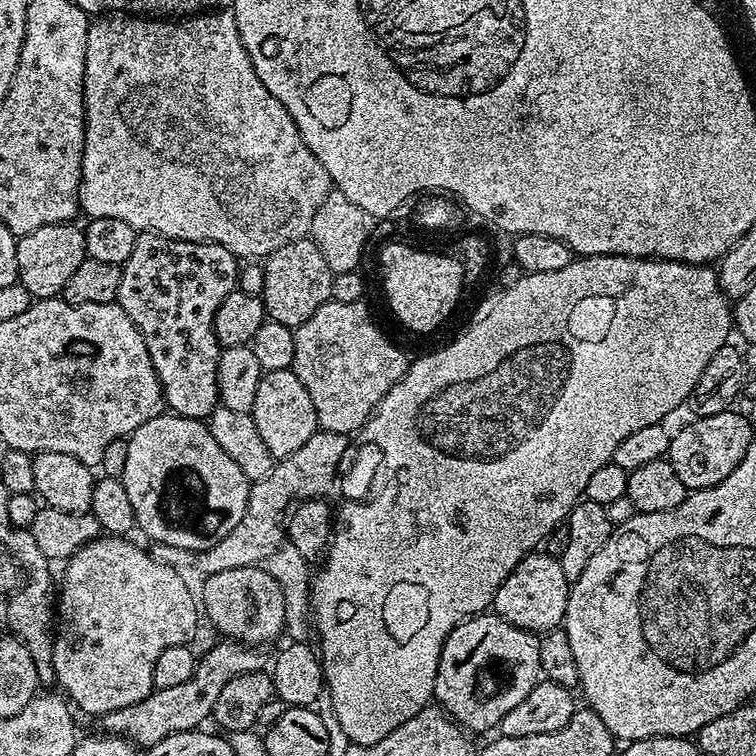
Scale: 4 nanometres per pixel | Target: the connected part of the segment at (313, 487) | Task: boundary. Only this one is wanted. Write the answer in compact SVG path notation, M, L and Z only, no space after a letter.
M319 429L301 449L279 459L270 474L266 474L266 478L255 481L249 487L246 514L242 514L242 522L238 522L238 526L234 526L234 530L230 530L226 538L195 557L200 574L213 576L222 570L258 566L278 550L286 540L286 525L293 507L302 500L327 497L327 492L331 488L333 490L348 443L349 437Z

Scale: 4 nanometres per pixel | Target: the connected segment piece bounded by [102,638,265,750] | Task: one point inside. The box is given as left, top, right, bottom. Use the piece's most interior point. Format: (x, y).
(173, 709)

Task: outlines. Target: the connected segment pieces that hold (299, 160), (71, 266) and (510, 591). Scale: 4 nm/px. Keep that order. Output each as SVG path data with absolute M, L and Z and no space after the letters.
M209 10L187 18L145 18L139 14L108 14L96 18L88 25L86 34L86 70L84 71L84 153L82 154L82 182L80 183L80 207L88 218L122 218L130 222L137 233L157 232L159 236L217 244L230 250L237 258L266 258L274 250L290 242L305 239L311 233L314 214L318 206L333 191L326 166L310 154L310 146L302 142L294 118L262 86L262 78L254 74L254 66L242 46L238 26L231 11Z
M79 223L51 224L41 226L30 234L19 237L16 242L18 258L18 283L36 300L50 300L59 297L66 282L70 282L74 270L82 266L86 258L84 229Z
M544 550L529 552L514 570L510 570L506 582L498 586L498 594L494 594L490 608L495 615L510 622L510 626L537 634L553 632L563 625L569 587L570 582L566 574L562 574L562 566L555 555L547 556Z

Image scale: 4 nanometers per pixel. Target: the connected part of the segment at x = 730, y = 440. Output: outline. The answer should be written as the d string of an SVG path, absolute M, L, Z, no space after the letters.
M736 411L696 416L669 439L666 458L689 490L718 486L718 482L730 478L730 474L734 474L734 466L746 458L746 450L750 450L754 432L751 422Z

